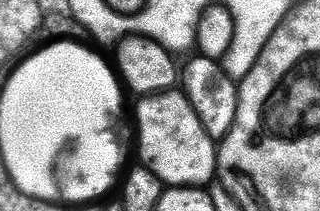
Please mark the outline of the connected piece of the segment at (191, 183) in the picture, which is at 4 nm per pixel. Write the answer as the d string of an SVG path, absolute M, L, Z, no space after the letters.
M169 89L139 100L136 107L136 131L140 134L139 162L153 171L169 188L203 188L217 178L217 140L210 138L198 113L190 105L183 90Z

